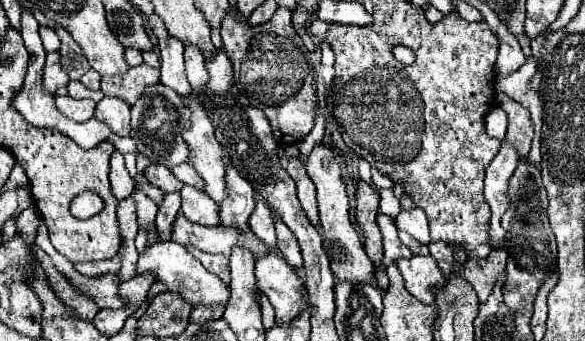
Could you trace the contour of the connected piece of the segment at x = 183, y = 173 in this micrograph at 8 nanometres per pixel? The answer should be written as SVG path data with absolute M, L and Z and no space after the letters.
M179 164L179 166L173 166L173 174L185 182L185 184L191 184L191 186L199 186L203 190L203 180L199 180L199 174L195 174L195 170L189 166L189 164Z

